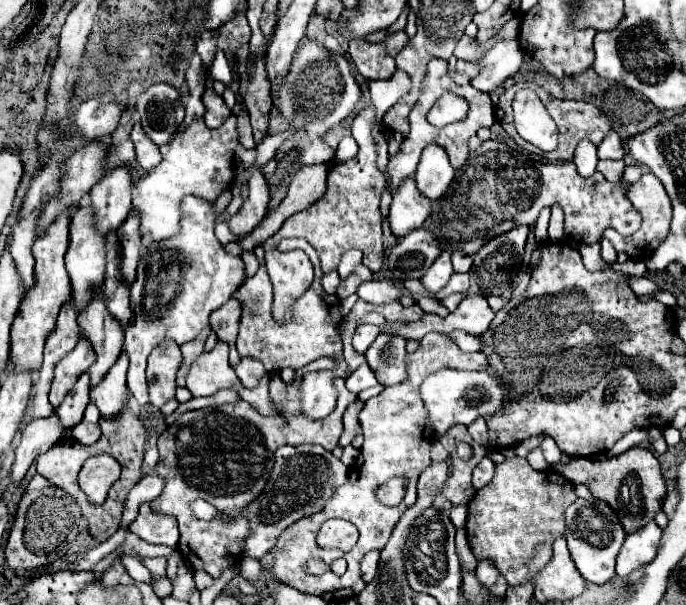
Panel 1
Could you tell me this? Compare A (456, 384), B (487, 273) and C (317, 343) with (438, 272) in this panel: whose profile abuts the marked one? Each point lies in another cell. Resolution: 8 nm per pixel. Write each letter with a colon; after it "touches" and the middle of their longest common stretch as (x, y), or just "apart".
A: apart
B: apart
C: apart

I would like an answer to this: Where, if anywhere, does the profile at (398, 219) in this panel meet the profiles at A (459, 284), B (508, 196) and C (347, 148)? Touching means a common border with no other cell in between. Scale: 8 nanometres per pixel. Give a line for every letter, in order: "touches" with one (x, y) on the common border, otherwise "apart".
A: apart
B: touches (430, 215)
C: apart

